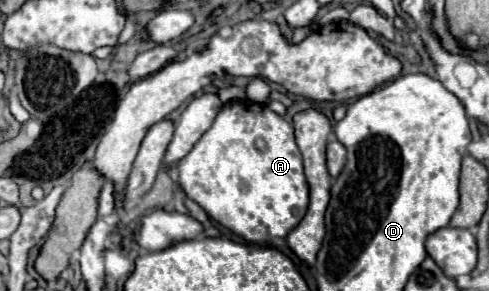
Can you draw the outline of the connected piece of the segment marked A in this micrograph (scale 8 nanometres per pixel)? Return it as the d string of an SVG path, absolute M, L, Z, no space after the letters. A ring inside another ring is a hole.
M229 102L219 110L213 126L201 136L193 150L179 162L179 186L195 200L215 222L243 236L247 242L267 244L273 238L285 238L303 218L309 204L309 186L303 174L301 152L295 144L293 126L283 116L263 104ZM263 140L265 150L257 150L255 142Z

